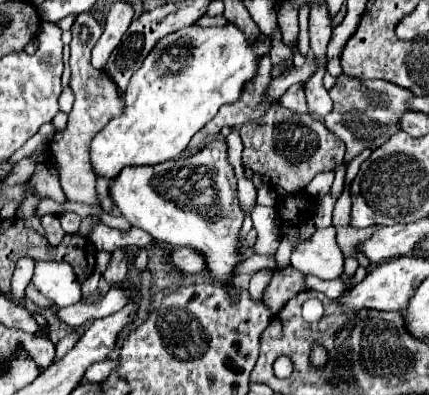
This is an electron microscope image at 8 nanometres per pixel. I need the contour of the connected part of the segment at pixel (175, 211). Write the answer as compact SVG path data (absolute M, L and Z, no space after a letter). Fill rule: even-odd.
M213 140L203 150L187 158L177 158L155 166L127 166L111 180L109 194L131 226L143 228L145 232L153 234L157 242L167 242L173 248L189 246L199 250L207 258L205 264L211 276L221 284L231 282L231 270L239 262L237 242L239 228L243 224L243 212L237 202L237 180L227 162L227 144L223 140Z

